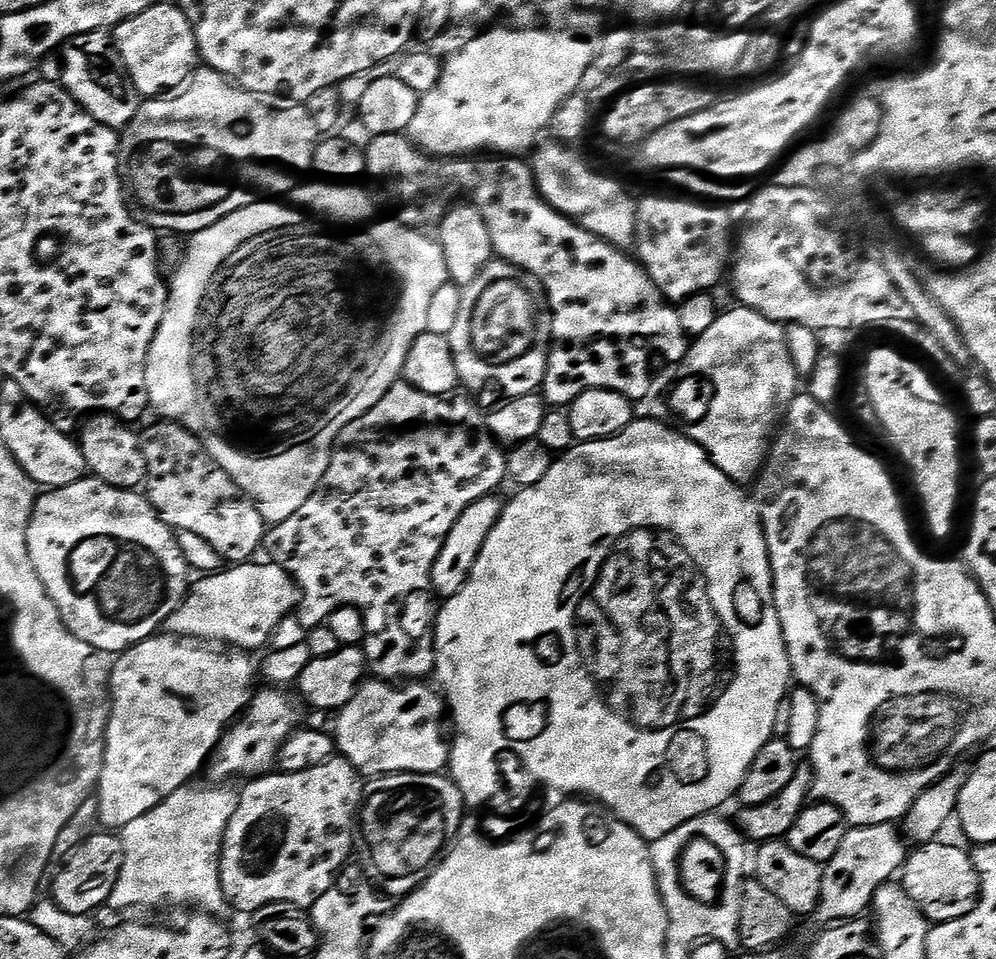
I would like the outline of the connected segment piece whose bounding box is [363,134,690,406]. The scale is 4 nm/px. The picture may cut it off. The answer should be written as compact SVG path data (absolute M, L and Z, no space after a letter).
M397 134L394 136L373 136L367 141L368 148L363 149L364 153L364 171L367 179L372 179L382 191L388 195L388 200L392 204L400 204L400 213L398 219L401 224L407 224L410 228L427 229L427 224L432 226L439 225L444 218L444 213L448 211L453 202L459 201L461 198L470 198L471 203L482 214L482 218L486 222L486 226L490 230L490 242L492 243L493 253L499 259L504 260L508 264L518 266L522 270L526 270L532 279L544 287L544 294L548 311L552 318L552 343L548 349L548 365L546 366L546 374L542 385L542 396L549 405L567 406L574 402L574 398L578 398L578 394L582 394L588 388L597 388L598 390L614 390L618 394L622 394L627 400L639 402L648 396L652 384L654 388L654 376L652 380L652 368L648 365L648 355L652 352L655 344L660 344L660 352L669 360L672 366L683 361L684 356L688 353L690 337L682 330L682 322L678 322L678 314L676 308L671 303L665 301L664 295L658 290L658 286L654 286L654 282L648 277L648 272L641 266L627 251L618 249L613 244L608 244L602 238L595 236L593 232L587 230L576 223L575 220L568 219L567 216L557 212L555 208L545 202L544 197L540 195L536 187L536 177L532 175L531 167L527 163L524 164L520 158L441 158L438 156L430 156L427 152L421 152L407 135Z

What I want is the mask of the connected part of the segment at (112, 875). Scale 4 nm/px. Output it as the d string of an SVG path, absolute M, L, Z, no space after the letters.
M97 834L89 840L82 841L63 863L55 882L50 889L51 899L56 905L70 914L83 916L95 913L95 908L103 909L108 903L110 894L118 882L122 870L122 842L116 834Z

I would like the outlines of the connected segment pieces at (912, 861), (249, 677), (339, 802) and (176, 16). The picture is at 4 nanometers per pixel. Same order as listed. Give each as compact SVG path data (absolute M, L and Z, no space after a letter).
M940 843L922 844L912 850L916 852L909 851L902 869L902 886L906 894L932 924L954 922L970 914L980 900L980 875L971 855L956 844Z
M157 634L115 657L102 774L94 793L105 829L130 826L134 818L142 818L142 814L170 798L174 790L191 785L195 781L192 779L205 771L224 733L243 716L252 701L258 668L248 656L251 655L244 650L221 650L183 636Z
M333 758L322 766L314 766L310 770L301 772L282 772L275 774L265 774L249 779L245 788L240 792L238 810L234 810L234 818L230 818L230 826L226 826L224 835L224 845L220 855L220 877L222 878L222 890L229 905L240 912L251 914L257 912L262 906L267 904L293 904L305 910L311 909L313 904L323 900L327 892L337 887L336 871L348 860L348 855L354 852L354 829L358 824L360 806L364 802L365 781L354 765L345 758Z
M161 2L158 6L150 6L150 10L142 10L142 14L116 25L114 43L124 63L124 69L132 80L132 85L144 98L160 98L165 94L175 93L181 86L187 85L192 73L198 67L198 53L192 24L175 3Z

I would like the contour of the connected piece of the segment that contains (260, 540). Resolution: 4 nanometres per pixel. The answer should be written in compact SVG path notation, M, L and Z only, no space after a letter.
M156 422L153 428L142 432L140 445L146 458L146 470L148 479L146 481L146 495L152 503L153 510L166 521L168 527L173 530L190 530L198 534L198 538L206 538L214 550L229 565L249 563L257 551L261 551L264 543L266 525L258 506L246 493L236 485L234 478L214 462L214 458L202 446L202 442L190 430L186 430L181 424L171 422Z

